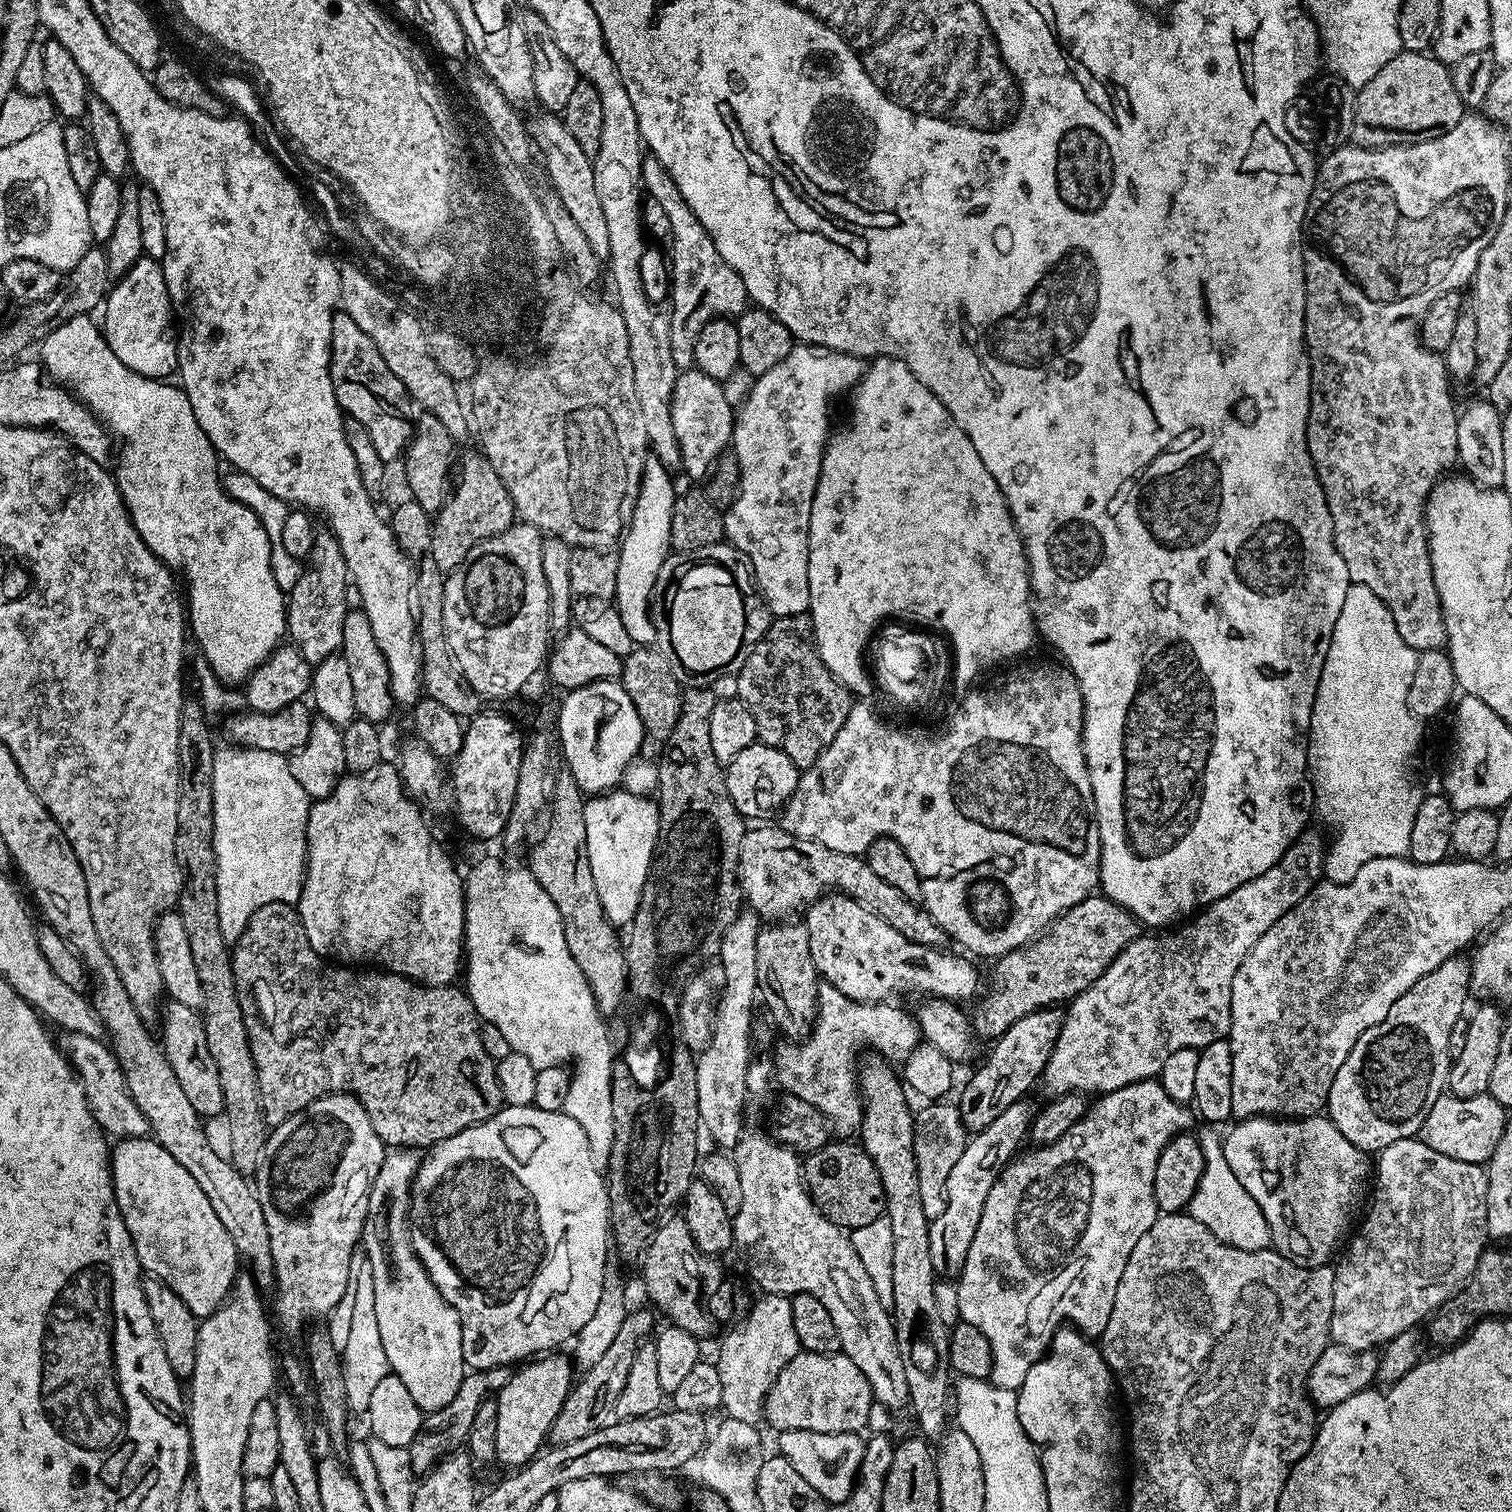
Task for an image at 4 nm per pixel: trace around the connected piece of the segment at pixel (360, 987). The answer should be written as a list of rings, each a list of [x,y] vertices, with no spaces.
[[[270,902],[270,906],[262,906],[262,910],[254,910],[244,927],[244,933],[236,939],[232,953],[232,969],[237,981],[252,988],[252,1004],[256,1007],[256,1016],[260,1025],[250,1032],[252,1041],[252,1057],[256,1063],[256,1077],[260,1091],[260,1105],[264,1107],[264,1117],[269,1126],[275,1126],[290,1118],[295,1112],[302,1111],[308,1104],[328,1093],[351,1093],[357,1097],[361,1106],[369,1115],[374,1131],[385,1146],[399,1146],[413,1150],[424,1150],[440,1140],[450,1138],[462,1130],[475,1124],[486,1122],[489,1118],[505,1107],[502,1086],[498,1086],[496,1061],[486,1054],[486,1046],[482,1046],[480,1037],[481,1019],[476,1014],[467,991],[457,986],[430,986],[417,984],[404,976],[396,976],[393,972],[384,970],[357,970],[352,966],[341,966],[325,957],[319,956],[310,946],[310,938],[306,938],[306,930],[300,921],[299,911],[291,904]]]

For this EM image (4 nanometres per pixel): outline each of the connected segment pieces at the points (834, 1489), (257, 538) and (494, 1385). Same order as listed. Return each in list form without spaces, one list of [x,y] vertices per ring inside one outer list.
[[[786,1430],[779,1433],[775,1437],[775,1451],[779,1455],[786,1458],[786,1462],[790,1462],[790,1466],[794,1466],[794,1470],[798,1470],[798,1474],[802,1474],[805,1482],[810,1482],[810,1486],[814,1486],[814,1490],[818,1490],[818,1494],[826,1502],[835,1502],[844,1500],[850,1493],[852,1487],[856,1485],[856,1475],[862,1466],[862,1454],[866,1443],[863,1435],[855,1432],[819,1432],[818,1430]]]
[[[91,315],[70,318],[70,322],[58,326],[50,335],[44,337],[42,343],[39,345],[39,348],[41,347],[41,358],[39,357],[39,359],[42,361],[43,371],[55,383],[67,388],[77,400],[81,400],[96,415],[96,419],[104,425],[105,429],[110,433],[111,439],[118,445],[118,451],[114,456],[114,464],[116,460],[114,475],[116,485],[120,491],[120,497],[124,499],[124,504],[128,507],[128,516],[132,519],[132,524],[138,530],[138,534],[142,540],[146,542],[148,549],[167,568],[171,568],[173,573],[179,574],[182,577],[183,587],[184,584],[188,587],[188,596],[186,592],[186,620],[190,625],[191,635],[192,632],[196,635],[196,640],[200,643],[200,648],[204,651],[205,658],[208,659],[206,661],[207,667],[211,669],[211,672],[219,681],[227,682],[232,686],[239,685],[241,682],[247,681],[250,673],[275,648],[281,647],[282,641],[286,636],[286,594],[274,580],[274,572],[271,569],[272,548],[270,538],[267,537],[267,532],[263,528],[262,522],[254,514],[254,510],[247,508],[242,502],[238,502],[228,496],[221,480],[222,469],[220,470],[219,466],[216,465],[218,453],[213,448],[210,438],[206,438],[202,426],[198,426],[198,418],[194,418],[194,406],[190,406],[190,398],[184,393],[183,388],[177,386],[175,383],[165,382],[160,378],[149,378],[137,372],[131,372],[122,362],[118,362],[114,350],[110,350],[110,346],[104,340],[101,325],[97,321],[95,324],[92,319]]]
[[[508,1366],[469,1371],[464,1377],[462,1386],[458,1386],[458,1394],[454,1394],[454,1402],[450,1402],[450,1406],[442,1406],[442,1410],[427,1413],[423,1417],[420,1429],[414,1435],[411,1444],[407,1446],[413,1473],[429,1472],[445,1456],[451,1456],[453,1452],[467,1445],[470,1425],[478,1415],[478,1406],[482,1406],[482,1402],[489,1399],[490,1394],[499,1394],[506,1386],[506,1382],[510,1382],[512,1373],[513,1369]]]

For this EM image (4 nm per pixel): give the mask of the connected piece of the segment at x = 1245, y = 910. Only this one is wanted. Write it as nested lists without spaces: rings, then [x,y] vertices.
[[[1305,830],[1300,835],[1300,838],[1288,847],[1286,854],[1282,854],[1280,861],[1274,866],[1270,866],[1270,870],[1266,870],[1266,874],[1258,874],[1258,878],[1238,886],[1238,890],[1230,890],[1230,894],[1226,894],[1226,898],[1218,898],[1199,914],[1193,915],[1190,920],[1192,932],[1184,932],[1181,936],[1164,936],[1168,934],[1141,934],[1137,936],[1136,939],[1130,941],[1120,951],[1118,958],[1114,958],[1114,962],[1110,962],[1110,966],[1106,966],[1106,970],[1098,978],[1098,982],[1094,982],[1088,989],[1084,992],[1079,992],[1073,998],[1064,1012],[1062,1030],[1054,1042],[1054,1050],[1044,1066],[1042,1088],[1044,1084],[1045,1090],[1049,1092],[1047,1094],[1049,1097],[1089,1094],[1088,1092],[1103,1094],[1105,1092],[1113,1092],[1114,1090],[1122,1090],[1122,1086],[1130,1086],[1139,1080],[1150,1080],[1159,1077],[1161,1075],[1159,1072],[1167,1066],[1168,1059],[1179,1048],[1199,1050],[1210,1046],[1210,1042],[1218,1042],[1227,1037],[1230,1030],[1230,990],[1234,986],[1234,974],[1238,974],[1238,966],[1242,966],[1242,962],[1246,958],[1246,954],[1250,954],[1254,942],[1258,942],[1258,938],[1262,938],[1262,934],[1266,934],[1266,930],[1270,930],[1270,926],[1274,926],[1274,922],[1278,922],[1278,918],[1282,918],[1282,914],[1286,914],[1294,905],[1302,902],[1302,898],[1306,898],[1306,894],[1314,885],[1321,883],[1324,874],[1326,840],[1325,837],[1323,840],[1318,833],[1312,831]]]

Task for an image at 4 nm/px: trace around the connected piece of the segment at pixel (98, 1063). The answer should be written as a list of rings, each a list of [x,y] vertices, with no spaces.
[[[64,1032],[61,1037],[58,1040],[60,1050],[68,1057],[69,1064],[80,1077],[80,1085],[86,1094],[88,1112],[94,1114],[100,1129],[116,1140],[148,1136],[150,1129],[146,1114],[138,1110],[138,1102],[134,1102],[126,1086],[124,1072],[120,1069],[120,1063],[116,1061],[111,1047],[104,1040],[95,1040],[77,1032]]]

